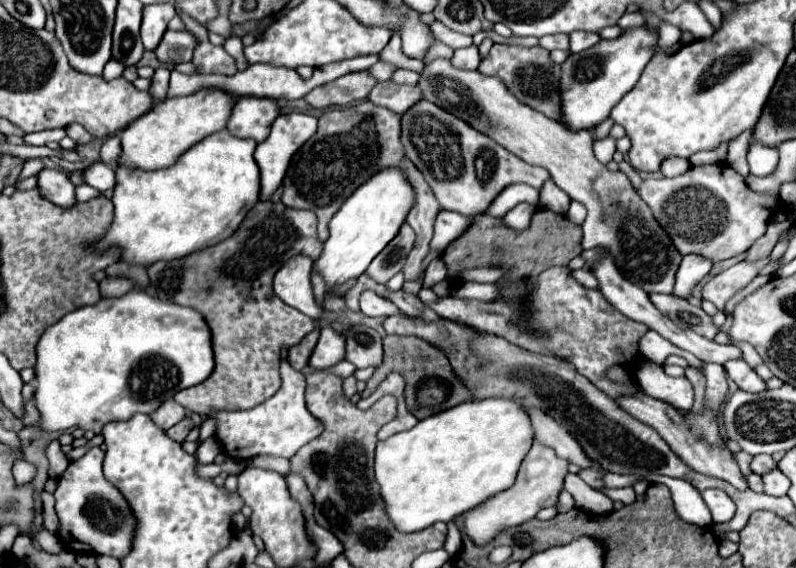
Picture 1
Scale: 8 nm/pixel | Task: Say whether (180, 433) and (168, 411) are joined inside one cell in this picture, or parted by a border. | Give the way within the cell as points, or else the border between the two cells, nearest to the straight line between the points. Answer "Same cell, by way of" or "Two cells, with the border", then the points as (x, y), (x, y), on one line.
Two cells, with the border (166, 431), (169, 430), (169, 428), (175, 426), (175, 424), (181, 422), (181, 420), (183, 420), (183, 418), (186, 418), (186, 415), (188, 414)

